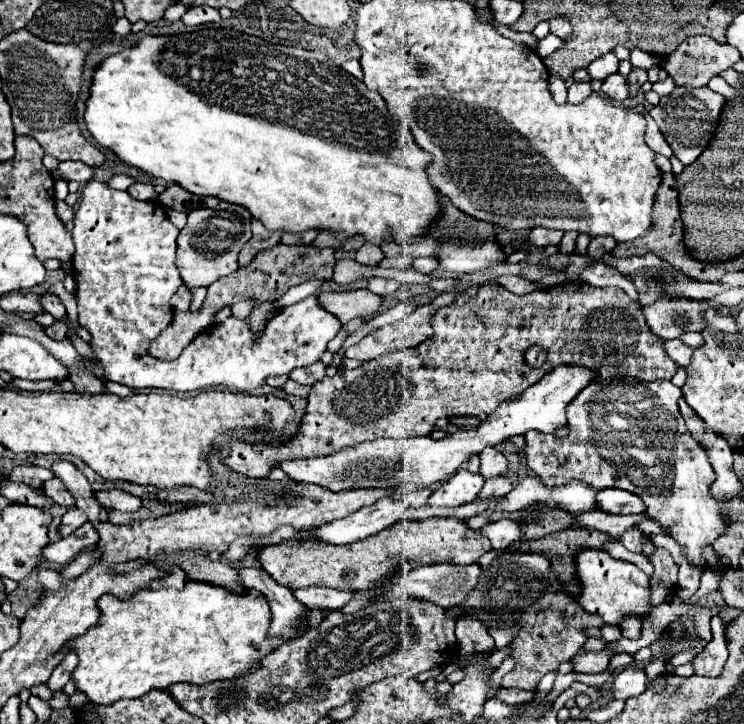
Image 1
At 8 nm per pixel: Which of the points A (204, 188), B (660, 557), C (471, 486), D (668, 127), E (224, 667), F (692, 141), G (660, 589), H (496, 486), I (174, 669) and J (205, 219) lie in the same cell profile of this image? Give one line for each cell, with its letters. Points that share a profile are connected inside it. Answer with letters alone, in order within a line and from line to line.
A
B G
C
D F
E I
H
J

